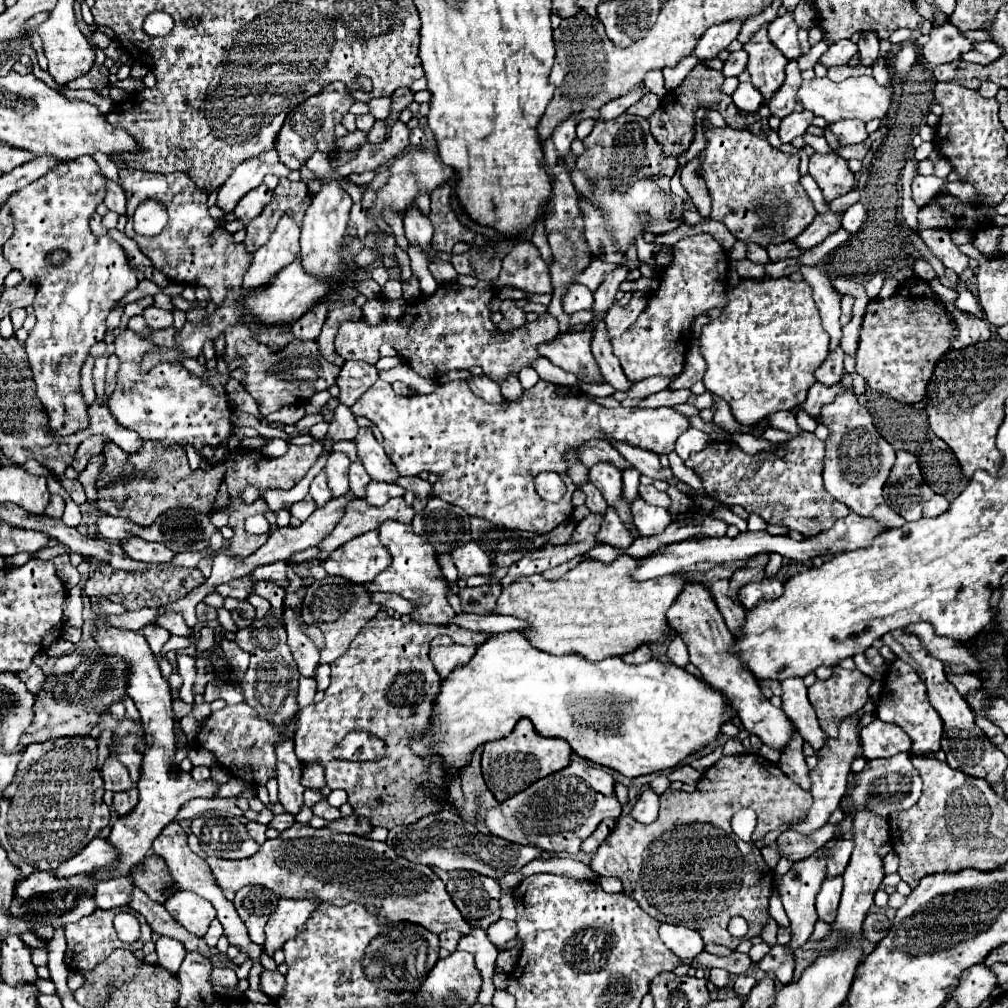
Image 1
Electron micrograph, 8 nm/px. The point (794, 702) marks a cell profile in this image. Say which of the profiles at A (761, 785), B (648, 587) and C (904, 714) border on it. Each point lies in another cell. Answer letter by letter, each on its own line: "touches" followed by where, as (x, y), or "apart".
A: apart
B: apart
C: apart

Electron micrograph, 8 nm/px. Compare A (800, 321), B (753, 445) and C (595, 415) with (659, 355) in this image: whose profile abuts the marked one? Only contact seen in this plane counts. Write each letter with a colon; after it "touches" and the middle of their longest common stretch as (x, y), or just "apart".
A: touches (725, 297)
B: apart
C: apart

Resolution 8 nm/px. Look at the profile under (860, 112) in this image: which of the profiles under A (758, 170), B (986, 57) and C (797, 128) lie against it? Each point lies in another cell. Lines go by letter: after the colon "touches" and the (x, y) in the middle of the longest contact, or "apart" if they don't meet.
A: apart
B: apart
C: touches (809, 110)

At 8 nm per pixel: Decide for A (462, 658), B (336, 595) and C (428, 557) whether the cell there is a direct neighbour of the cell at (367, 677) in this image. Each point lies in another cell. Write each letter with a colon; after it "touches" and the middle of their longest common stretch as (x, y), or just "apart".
A: touches (433, 664)
B: touches (353, 638)
C: touches (429, 623)

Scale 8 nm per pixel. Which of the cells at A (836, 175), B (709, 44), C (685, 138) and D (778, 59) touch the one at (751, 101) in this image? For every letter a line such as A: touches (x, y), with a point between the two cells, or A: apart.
A: apart
B: apart
C: touches (734, 102)
D: touches (758, 90)

